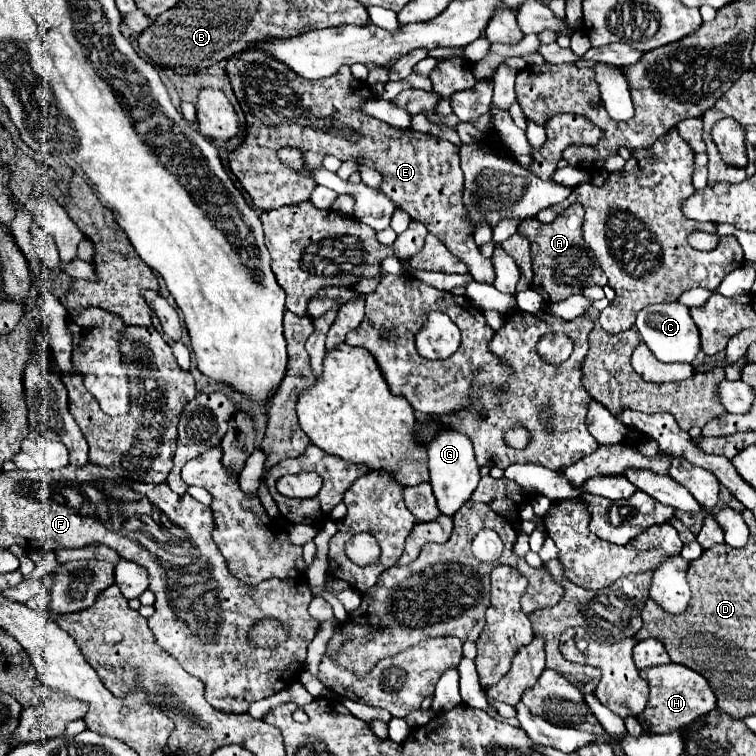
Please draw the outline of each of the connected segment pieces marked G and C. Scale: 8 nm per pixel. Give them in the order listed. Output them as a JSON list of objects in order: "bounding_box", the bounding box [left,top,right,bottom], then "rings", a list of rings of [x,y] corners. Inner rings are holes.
[{"bounding_box":[429,427,481,515],"rings":[[[439,427],[435,429],[433,437],[429,439],[429,473],[431,473],[431,487],[437,499],[437,507],[443,515],[453,515],[473,493],[477,487],[481,475],[479,475],[479,465],[475,461],[473,453],[473,443],[467,435],[453,431],[449,427]]]},{"bounding_box":[637,301,701,363],"rings":[[[679,301],[649,305],[641,309],[637,315],[637,331],[643,343],[651,349],[651,353],[663,363],[693,363],[697,353],[701,351],[701,337],[695,321],[689,315],[689,307],[681,305]]]}]

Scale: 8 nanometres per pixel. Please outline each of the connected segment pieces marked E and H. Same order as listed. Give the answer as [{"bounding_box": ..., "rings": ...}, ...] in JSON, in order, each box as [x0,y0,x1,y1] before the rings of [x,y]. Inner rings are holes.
[{"bounding_box":[227,55,493,283],"rings":[[[237,55],[227,63],[227,75],[231,79],[233,91],[239,99],[239,105],[247,119],[247,137],[243,145],[229,153],[229,167],[235,173],[235,177],[241,181],[245,191],[251,195],[255,207],[263,211],[279,209],[283,205],[295,205],[301,201],[311,199],[315,185],[315,179],[311,177],[313,169],[319,169],[323,165],[323,159],[327,155],[335,155],[341,161],[357,161],[361,165],[373,165],[383,175],[381,191],[399,207],[403,209],[411,219],[423,223],[431,235],[441,239],[445,247],[459,257],[473,275],[475,281],[493,283],[493,263],[491,259],[485,259],[475,245],[473,237],[465,241],[465,225],[461,225],[461,189],[463,189],[463,173],[459,167],[459,147],[443,141],[435,135],[419,133],[419,131],[401,131],[391,127],[389,123],[383,123],[373,117],[365,117],[361,111],[357,111],[357,101],[365,101],[365,97],[373,97],[373,91],[369,85],[359,83],[349,67],[339,69],[333,77],[327,77],[323,81],[309,81],[297,77],[287,65],[281,65],[269,57],[269,63],[245,63],[245,55]],[[281,147],[297,147],[303,153],[305,159],[305,171],[291,171],[285,167],[277,151]]]},{"bounding_box":[637,663,717,733],"rings":[[[667,663],[661,667],[649,667],[649,669],[641,671],[641,677],[645,677],[651,687],[647,707],[637,717],[647,733],[673,733],[675,729],[691,723],[695,717],[701,717],[717,707],[717,697],[711,689],[709,681],[701,673],[697,673],[685,665]]]}]

